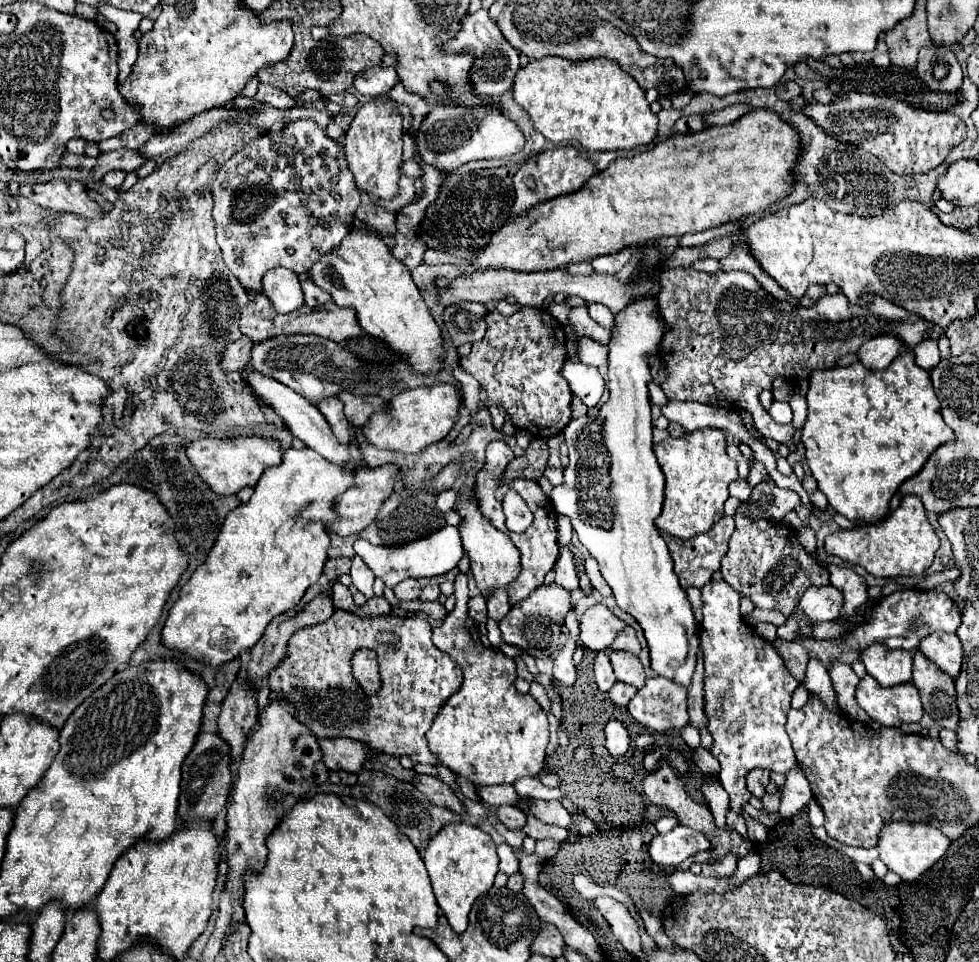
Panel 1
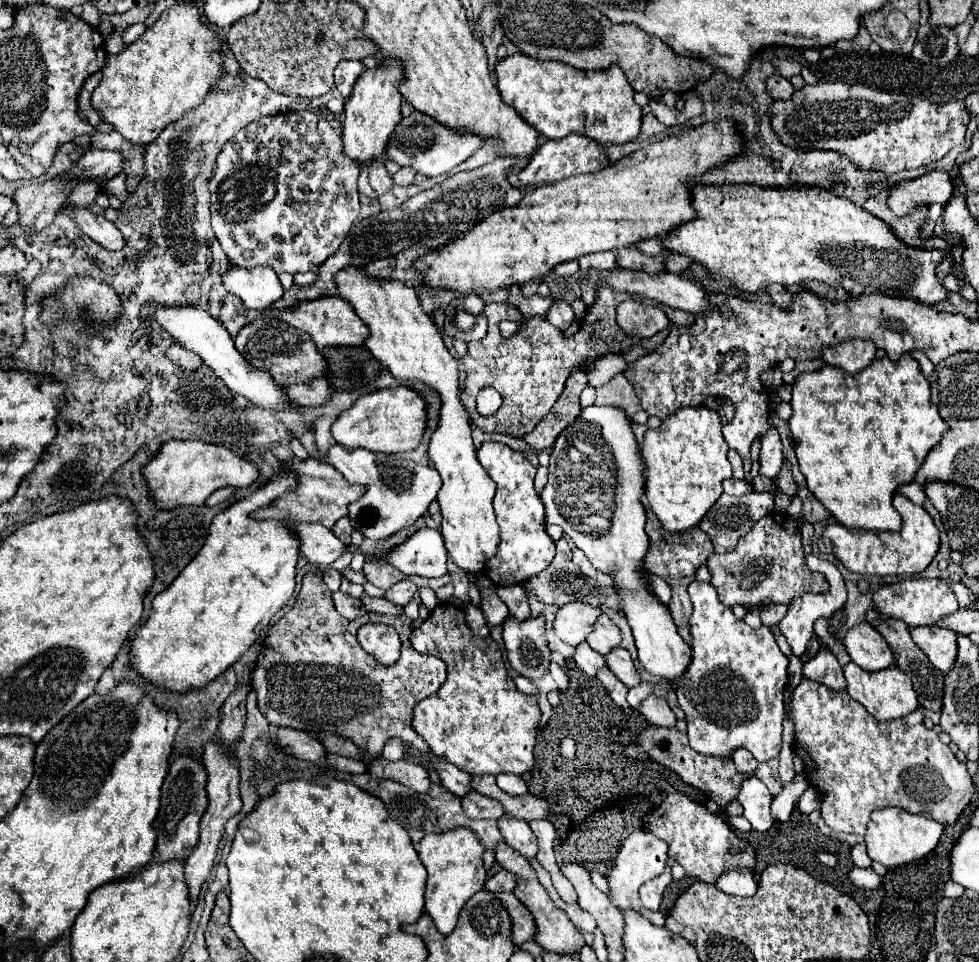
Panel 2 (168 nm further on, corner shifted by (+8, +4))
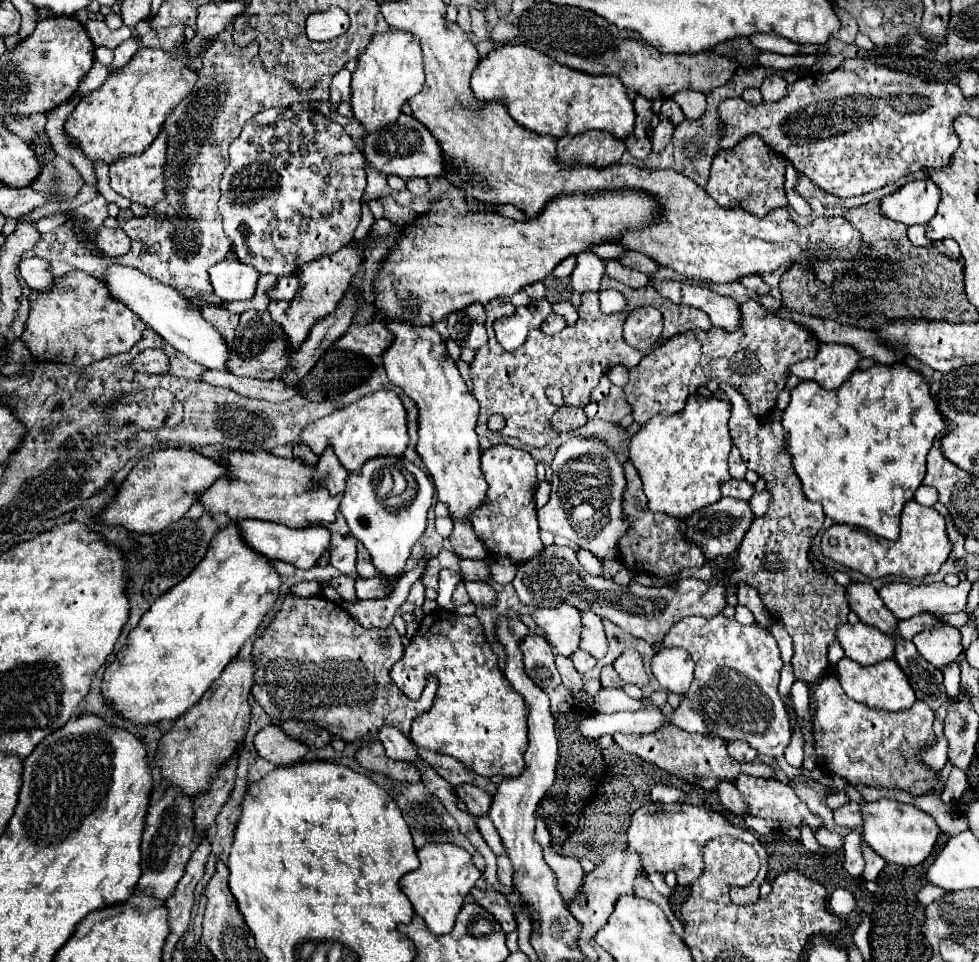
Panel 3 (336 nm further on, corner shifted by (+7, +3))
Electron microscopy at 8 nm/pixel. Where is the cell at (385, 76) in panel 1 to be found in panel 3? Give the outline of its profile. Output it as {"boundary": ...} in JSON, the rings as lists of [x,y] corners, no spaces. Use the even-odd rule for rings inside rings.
{"boundary":[[[342,69],[334,75],[334,81],[330,83],[330,103],[338,105],[350,97],[350,71]]]}

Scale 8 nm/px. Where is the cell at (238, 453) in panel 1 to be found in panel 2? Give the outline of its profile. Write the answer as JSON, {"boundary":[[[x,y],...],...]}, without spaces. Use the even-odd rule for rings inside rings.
{"boundary":[[[169,440],[151,464],[143,468],[143,474],[159,508],[173,508],[175,504],[203,504],[215,490],[225,486],[249,488],[257,480],[259,468],[253,460],[235,454],[227,446],[201,440]]]}

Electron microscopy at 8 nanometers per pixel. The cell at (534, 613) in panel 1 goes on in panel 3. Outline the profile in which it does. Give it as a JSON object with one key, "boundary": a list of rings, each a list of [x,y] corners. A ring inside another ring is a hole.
{"boundary":[[[528,635],[520,647],[528,677],[544,691],[556,689],[560,685],[560,673],[554,665],[554,653],[548,641],[540,635]]]}

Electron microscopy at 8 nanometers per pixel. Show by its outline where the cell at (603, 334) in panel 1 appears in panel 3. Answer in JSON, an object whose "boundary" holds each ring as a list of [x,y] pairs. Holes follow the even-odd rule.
{"boundary":[[[550,313],[550,315],[546,317],[546,321],[540,325],[540,331],[542,331],[544,335],[556,335],[556,333],[560,333],[564,327],[566,327],[564,317]]]}

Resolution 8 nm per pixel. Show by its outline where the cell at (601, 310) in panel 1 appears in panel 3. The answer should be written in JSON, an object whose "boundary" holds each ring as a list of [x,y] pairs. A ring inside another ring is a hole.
{"boundary":[[[582,251],[576,255],[576,269],[570,275],[570,289],[580,295],[588,291],[598,291],[602,277],[604,277],[604,261],[590,251]]]}

